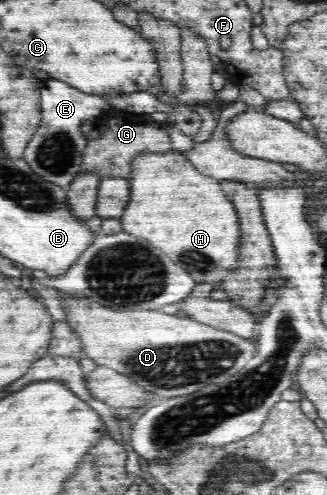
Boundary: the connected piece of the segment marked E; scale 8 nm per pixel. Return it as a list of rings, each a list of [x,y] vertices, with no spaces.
[[[53,78],[43,81],[43,86],[40,88],[40,99],[42,108],[41,124],[35,131],[33,138],[27,143],[23,158],[31,167],[32,172],[39,178],[47,183],[57,185],[57,187],[60,187],[67,193],[70,185],[73,183],[73,179],[78,178],[82,172],[81,161],[83,151],[85,150],[86,138],[79,128],[81,128],[85,120],[96,122],[96,118],[101,116],[111,106],[103,100],[102,95],[81,92],[69,84]]]

